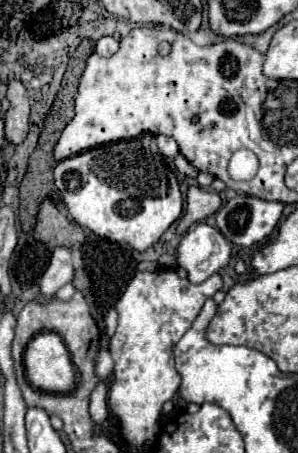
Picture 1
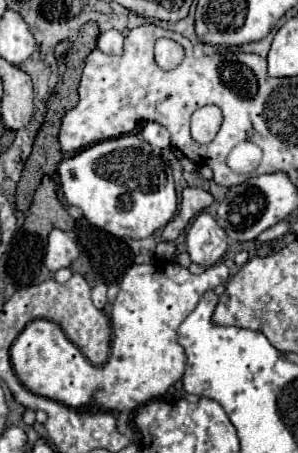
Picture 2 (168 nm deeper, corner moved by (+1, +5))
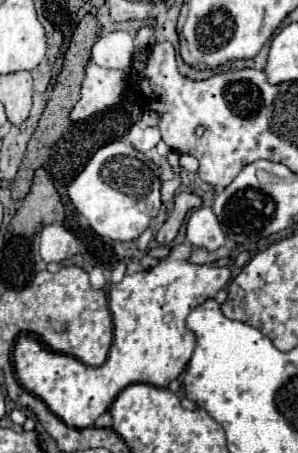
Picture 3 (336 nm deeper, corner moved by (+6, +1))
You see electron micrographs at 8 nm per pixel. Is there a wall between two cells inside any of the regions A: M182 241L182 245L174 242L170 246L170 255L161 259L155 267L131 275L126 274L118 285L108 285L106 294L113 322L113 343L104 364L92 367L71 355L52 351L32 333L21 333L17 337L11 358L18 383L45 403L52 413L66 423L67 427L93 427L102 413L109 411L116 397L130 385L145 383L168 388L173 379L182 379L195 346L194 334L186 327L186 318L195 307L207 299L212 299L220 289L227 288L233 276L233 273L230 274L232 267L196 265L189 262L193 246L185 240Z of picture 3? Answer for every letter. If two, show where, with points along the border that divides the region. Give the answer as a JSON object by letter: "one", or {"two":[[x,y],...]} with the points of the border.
{"A":"one"}

